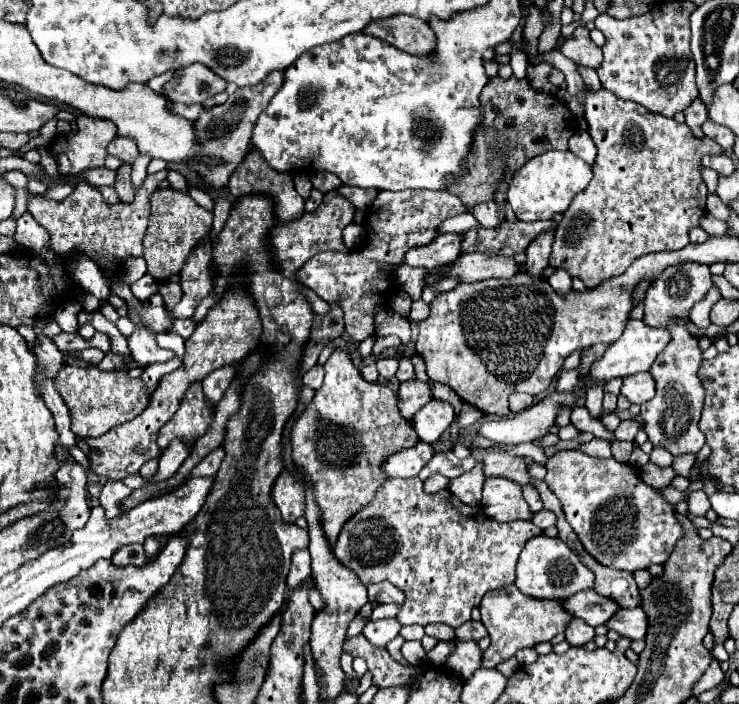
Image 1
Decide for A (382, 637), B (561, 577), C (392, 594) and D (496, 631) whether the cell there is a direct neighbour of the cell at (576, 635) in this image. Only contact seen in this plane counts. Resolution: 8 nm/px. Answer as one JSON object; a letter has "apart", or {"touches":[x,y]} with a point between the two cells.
{"A":"apart","B":"apart","C":"apart","D":{"touches":[566,624]}}

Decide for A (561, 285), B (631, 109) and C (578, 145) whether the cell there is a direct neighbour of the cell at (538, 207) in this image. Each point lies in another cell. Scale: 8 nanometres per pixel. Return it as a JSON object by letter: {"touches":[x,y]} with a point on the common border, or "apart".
{"A":"apart","B":{"touches":[580,191]},"C":{"touches":[579,157]}}

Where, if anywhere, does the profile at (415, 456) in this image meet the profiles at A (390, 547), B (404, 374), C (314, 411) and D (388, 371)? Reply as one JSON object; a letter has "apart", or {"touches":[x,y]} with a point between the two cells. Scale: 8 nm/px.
{"A":{"touches":[402,477]},"B":"apart","C":{"touches":[391,454]},"D":"apart"}

